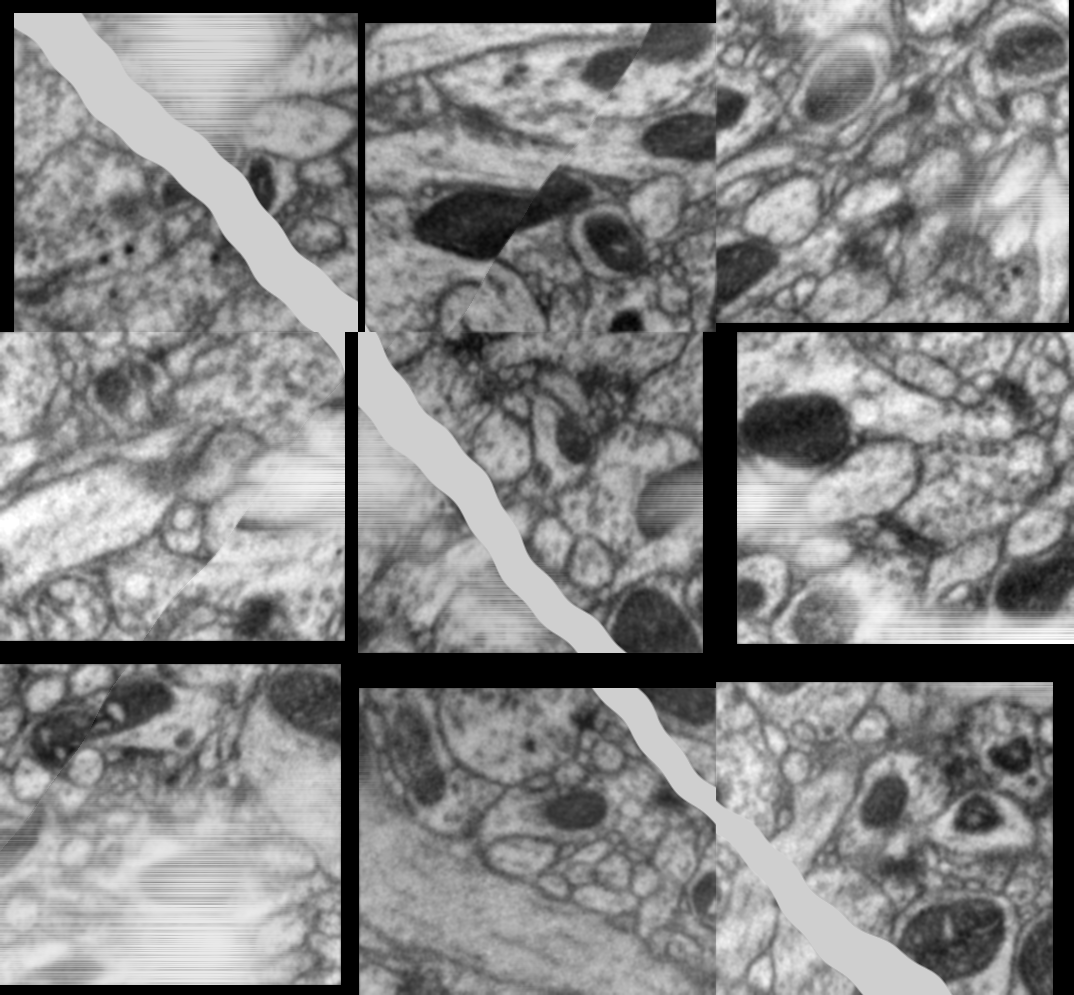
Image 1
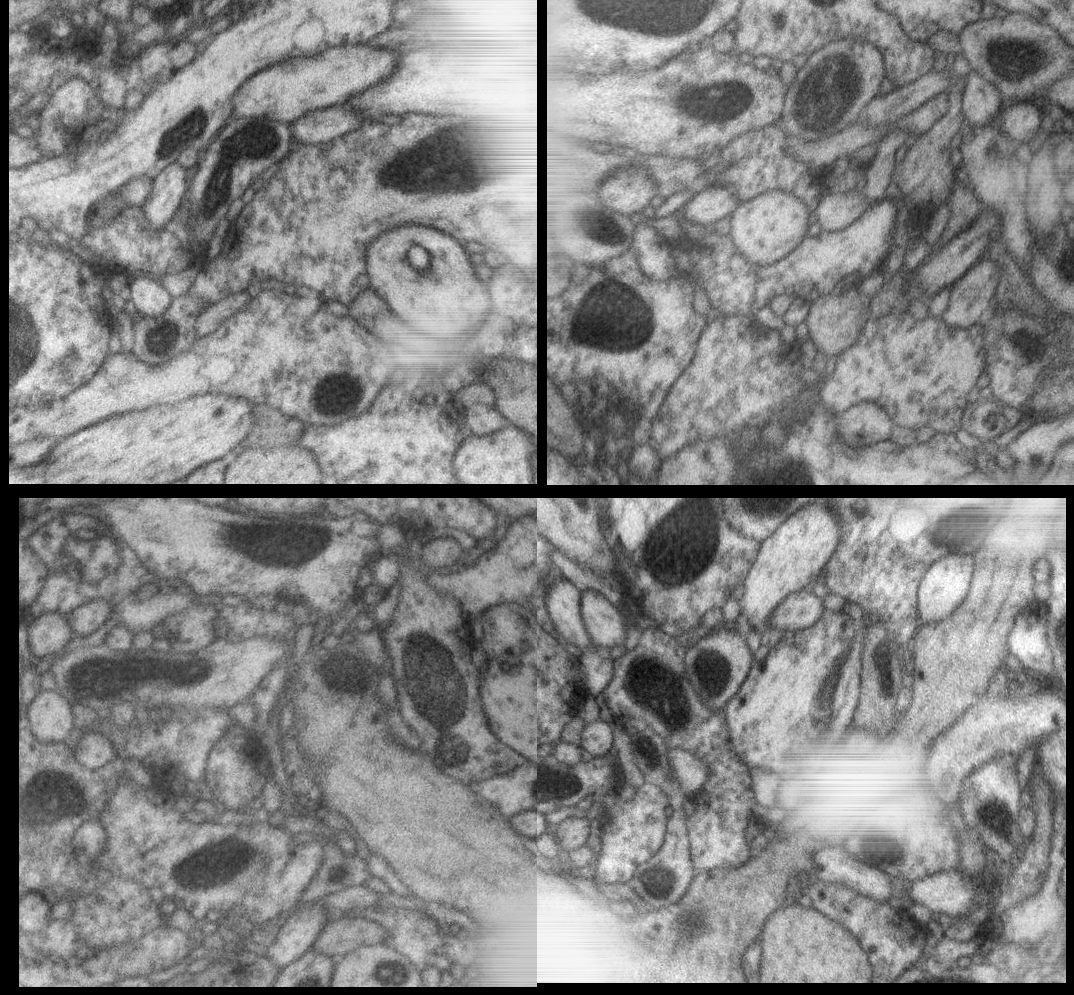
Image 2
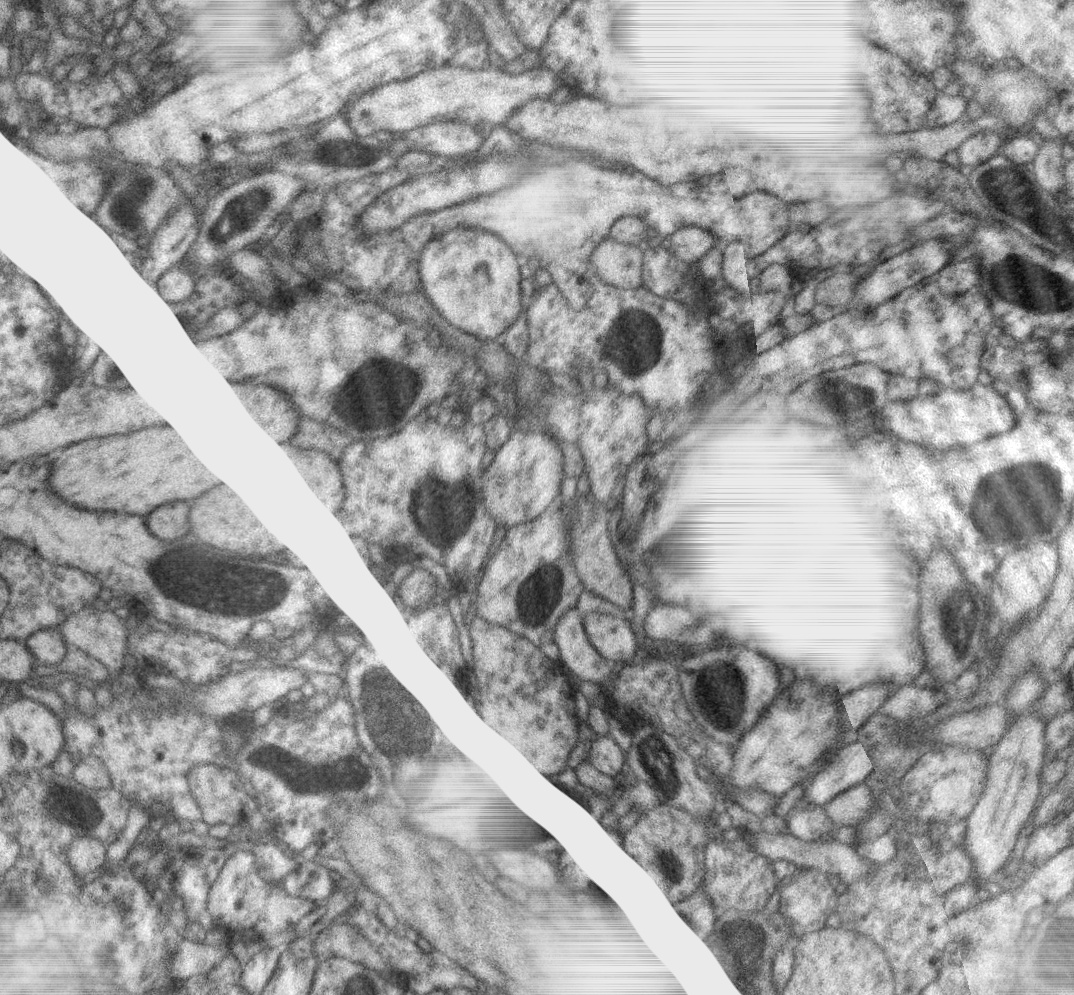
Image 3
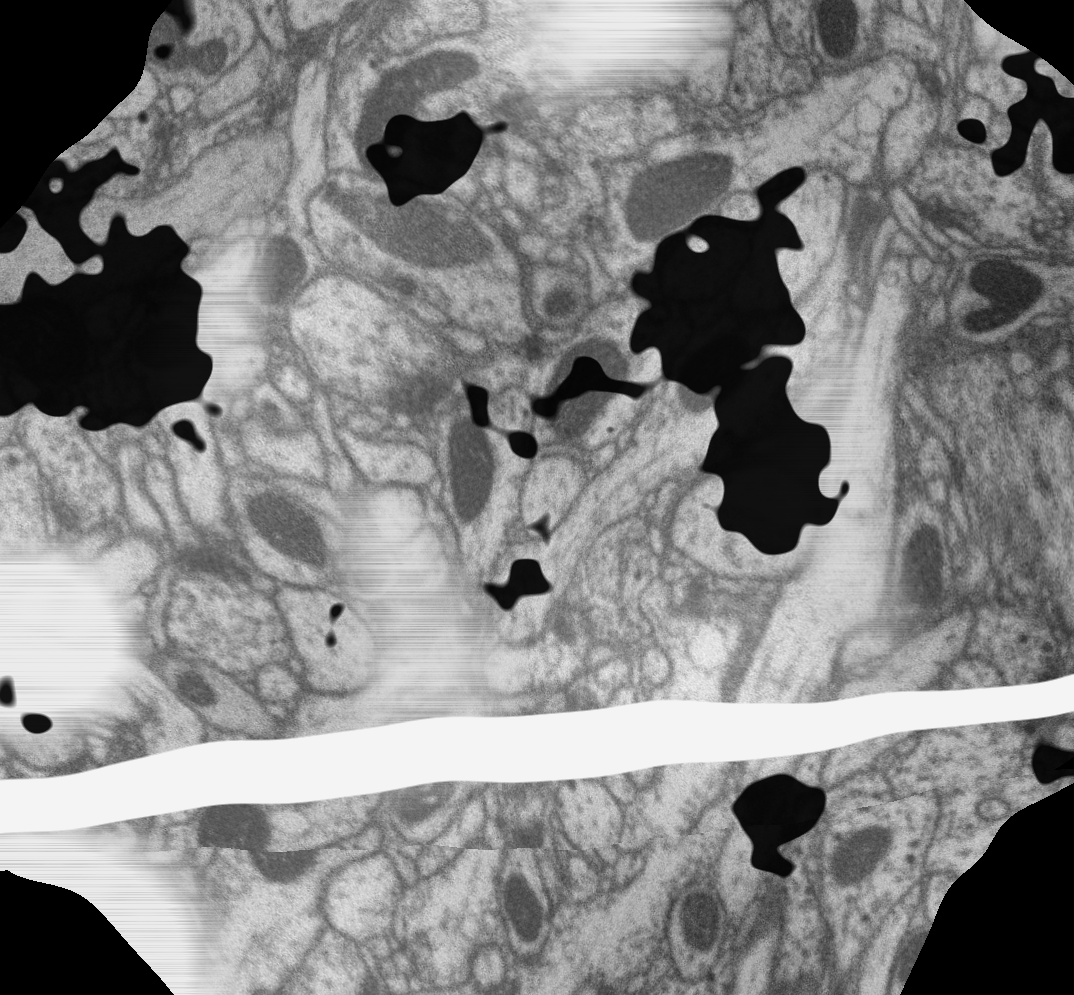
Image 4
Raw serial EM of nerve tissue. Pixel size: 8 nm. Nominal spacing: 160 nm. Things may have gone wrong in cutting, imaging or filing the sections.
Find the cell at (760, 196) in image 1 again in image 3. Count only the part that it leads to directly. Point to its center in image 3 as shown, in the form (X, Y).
(746, 227)

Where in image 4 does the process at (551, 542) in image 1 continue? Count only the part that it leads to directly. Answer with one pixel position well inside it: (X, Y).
(403, 462)

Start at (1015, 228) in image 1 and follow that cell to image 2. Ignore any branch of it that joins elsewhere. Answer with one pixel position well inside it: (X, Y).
(972, 296)

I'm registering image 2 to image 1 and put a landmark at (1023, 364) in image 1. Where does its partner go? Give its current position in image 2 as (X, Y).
(968, 414)

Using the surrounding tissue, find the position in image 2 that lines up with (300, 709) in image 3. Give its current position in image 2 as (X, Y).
(326, 669)

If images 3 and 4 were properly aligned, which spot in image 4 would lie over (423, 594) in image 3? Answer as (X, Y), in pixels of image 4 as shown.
(537, 321)

